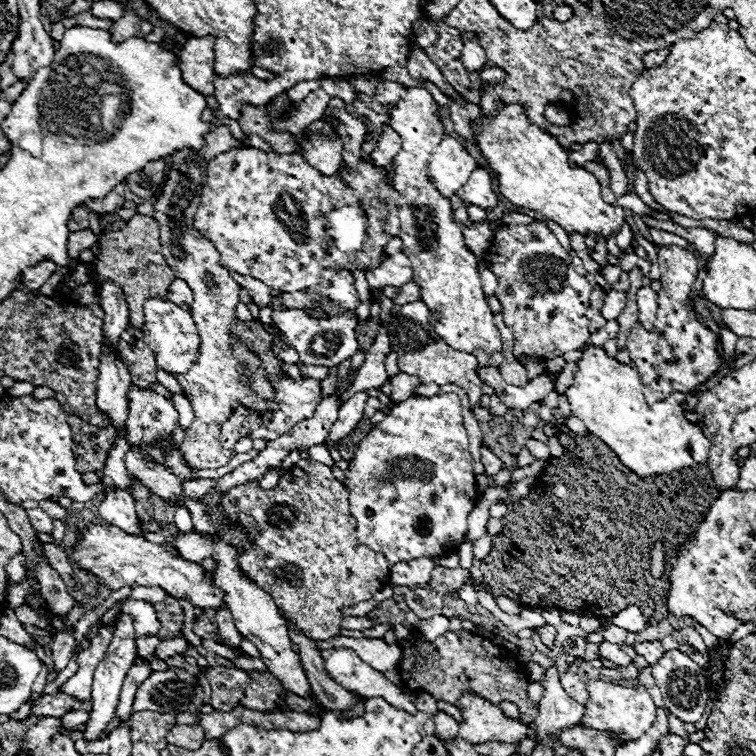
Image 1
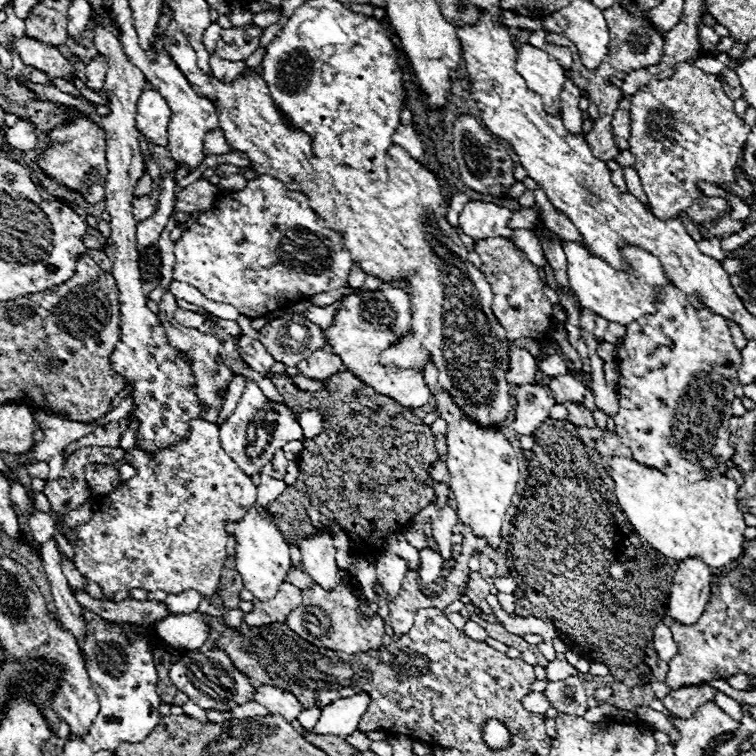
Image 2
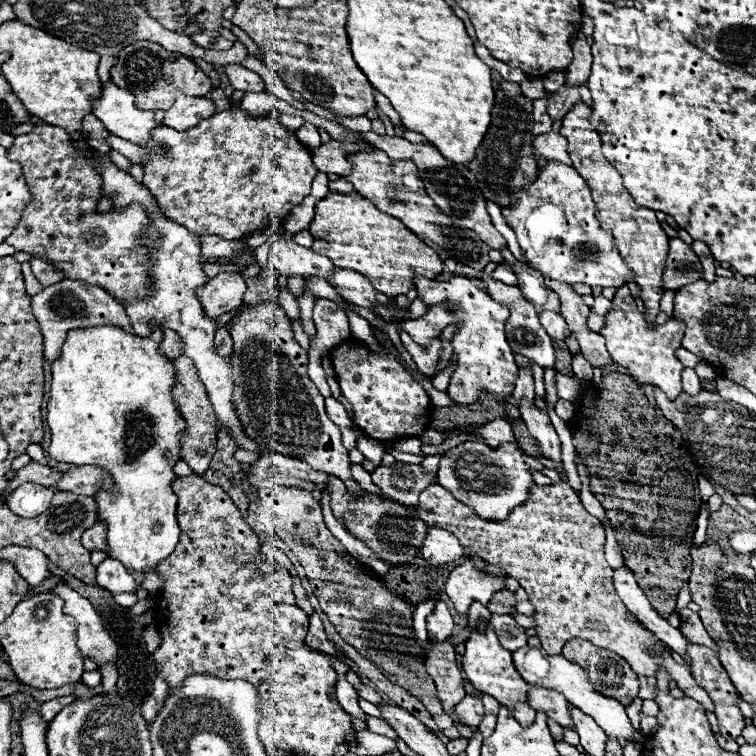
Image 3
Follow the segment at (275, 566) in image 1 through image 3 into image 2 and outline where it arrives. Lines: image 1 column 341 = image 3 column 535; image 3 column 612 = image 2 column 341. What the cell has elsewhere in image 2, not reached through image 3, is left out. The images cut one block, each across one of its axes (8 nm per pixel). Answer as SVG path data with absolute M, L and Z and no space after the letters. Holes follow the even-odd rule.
M348 576L348 582L344 582L344 586L340 586L340 590L320 590L320 586L314 586L310 590L304 592L304 602L302 606L298 606L296 610L292 610L292 614L288 614L286 624L290 630L296 630L298 636L302 636L304 640L308 640L310 644L318 646L318 648L328 648L328 650L338 650L338 652L346 652L346 654L358 654L358 652L370 652L370 650L378 650L382 644L382 636L384 636L384 622L380 616L374 618L366 618L362 620L358 614L358 596L356 596L356 586L352 582L352 578Z

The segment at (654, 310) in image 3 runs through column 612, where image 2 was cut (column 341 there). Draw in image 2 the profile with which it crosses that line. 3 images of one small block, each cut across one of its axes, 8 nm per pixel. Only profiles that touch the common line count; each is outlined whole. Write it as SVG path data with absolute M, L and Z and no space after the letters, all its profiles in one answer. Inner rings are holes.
M176 32L176 42L168 46L168 54L172 54L172 60L176 62L176 66L180 66L180 72L188 78L188 82L192 82L196 94L214 102L218 110L218 128L222 128L224 138L232 146L232 150L244 152L250 160L250 166L258 174L272 174L272 178L280 180L282 184L294 182L300 188L310 188L302 190L310 200L310 208L332 230L342 234L344 248L352 254L352 260L362 268L364 274L378 276L382 282L398 280L400 284L410 286L410 332L380 354L380 364L394 364L396 368L416 368L422 372L426 362L432 360L440 374L438 382L452 396L454 404L478 426L500 428L510 412L510 384L506 382L506 372L510 370L510 340L506 338L504 328L492 312L494 296L486 278L466 260L466 248L460 244L458 232L446 220L448 206L440 194L438 178L398 144L388 150L386 182L368 182L368 178L364 178L360 170L336 166L330 158L314 158L310 136L290 128L274 108L268 86L260 76L260 68L252 76L242 74L232 84L222 84L220 80L200 72L200 68L196 66L196 54L188 46L188 40L182 36L182 32Z

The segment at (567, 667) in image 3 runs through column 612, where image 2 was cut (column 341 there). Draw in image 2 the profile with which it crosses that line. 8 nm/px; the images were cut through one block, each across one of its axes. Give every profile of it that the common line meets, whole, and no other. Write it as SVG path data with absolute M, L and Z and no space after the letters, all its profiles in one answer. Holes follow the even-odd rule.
M356 694L352 698L340 698L338 702L322 708L320 720L314 726L316 734L332 734L332 736L348 736L358 730L358 722L366 712L370 702L368 694Z

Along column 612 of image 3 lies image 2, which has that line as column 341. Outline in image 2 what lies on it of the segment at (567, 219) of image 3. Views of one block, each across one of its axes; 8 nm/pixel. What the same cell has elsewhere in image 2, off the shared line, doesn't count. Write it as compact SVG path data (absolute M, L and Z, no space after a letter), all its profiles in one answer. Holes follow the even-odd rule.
M259 175L240 192L220 194L212 208L202 212L200 218L182 232L180 240L174 242L174 254L174 280L194 286L208 300L236 306L238 312L250 320L288 308L314 294L344 288L352 270L352 258L344 250L340 236L328 230L324 220L316 218L308 206L308 198L300 192L288 192L282 182L269 175Z

